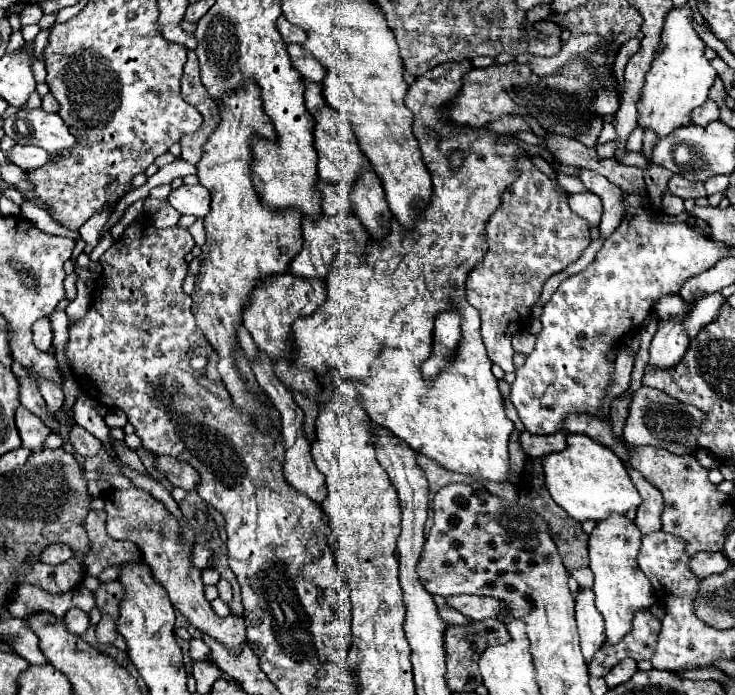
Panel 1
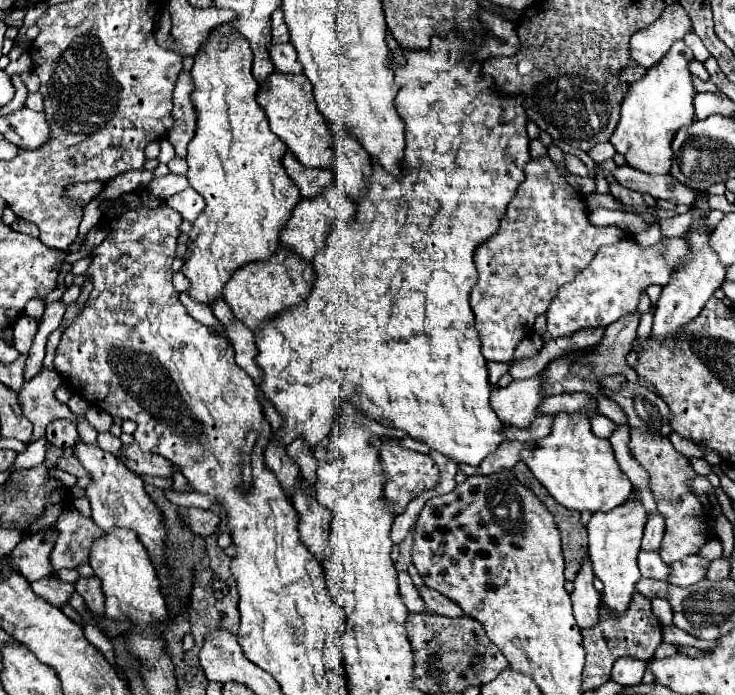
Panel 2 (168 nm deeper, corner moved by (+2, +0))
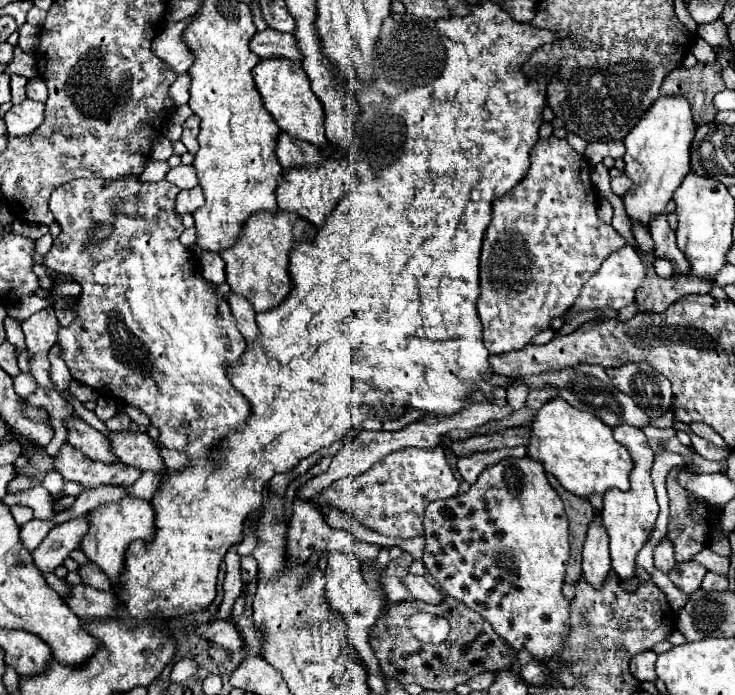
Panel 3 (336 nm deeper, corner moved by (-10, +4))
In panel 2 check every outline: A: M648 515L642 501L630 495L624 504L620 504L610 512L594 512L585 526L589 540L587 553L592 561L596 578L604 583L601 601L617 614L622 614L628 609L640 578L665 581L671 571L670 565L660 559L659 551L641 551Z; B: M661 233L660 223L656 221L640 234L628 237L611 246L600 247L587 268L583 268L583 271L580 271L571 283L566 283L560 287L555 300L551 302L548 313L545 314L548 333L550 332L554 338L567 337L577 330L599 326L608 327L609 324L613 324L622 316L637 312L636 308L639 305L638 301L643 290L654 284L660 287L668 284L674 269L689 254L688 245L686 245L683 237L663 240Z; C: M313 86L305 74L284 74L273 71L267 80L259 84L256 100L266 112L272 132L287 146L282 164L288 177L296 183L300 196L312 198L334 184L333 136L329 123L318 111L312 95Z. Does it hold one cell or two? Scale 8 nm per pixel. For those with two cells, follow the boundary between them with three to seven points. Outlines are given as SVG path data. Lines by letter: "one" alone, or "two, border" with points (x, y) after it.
A: two, border (641, 551), (637, 556), (636, 562), (638, 571), (643, 576)
B: two, border (630, 237), (645, 248), (662, 240)
C: two, border (288, 150), (305, 165), (332, 169)

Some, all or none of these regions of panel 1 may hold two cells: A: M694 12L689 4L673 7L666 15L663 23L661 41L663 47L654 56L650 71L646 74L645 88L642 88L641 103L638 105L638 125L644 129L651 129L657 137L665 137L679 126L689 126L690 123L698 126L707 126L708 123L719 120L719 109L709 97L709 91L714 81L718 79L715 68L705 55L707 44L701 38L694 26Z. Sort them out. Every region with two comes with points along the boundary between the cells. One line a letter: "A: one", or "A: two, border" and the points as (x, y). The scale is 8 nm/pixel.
A: two, border (709, 97), (690, 113), (691, 122)

